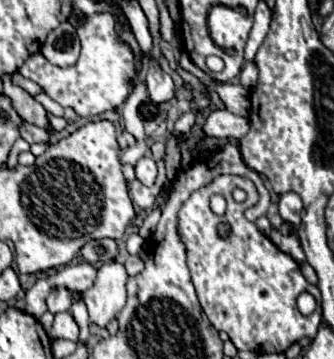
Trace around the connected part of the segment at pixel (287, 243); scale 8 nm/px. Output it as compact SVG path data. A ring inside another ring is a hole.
M272 230L270 240L272 240L272 242L274 242L282 252L290 254L298 264L304 262L304 252L302 252L300 242L298 242L298 238L296 238L294 234L290 234L290 236L282 236L278 230Z

